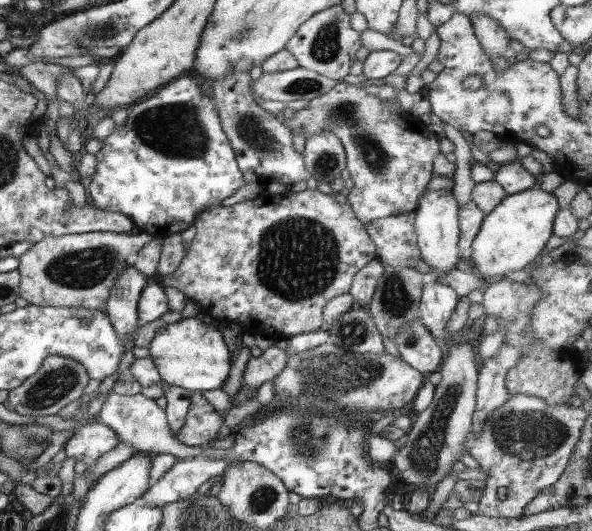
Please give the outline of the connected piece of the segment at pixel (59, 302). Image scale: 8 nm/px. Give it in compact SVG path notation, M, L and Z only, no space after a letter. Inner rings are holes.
M80 233L46 237L23 253L18 261L20 286L18 296L28 304L106 309L115 278L131 256L154 240L152 235L132 233Z

